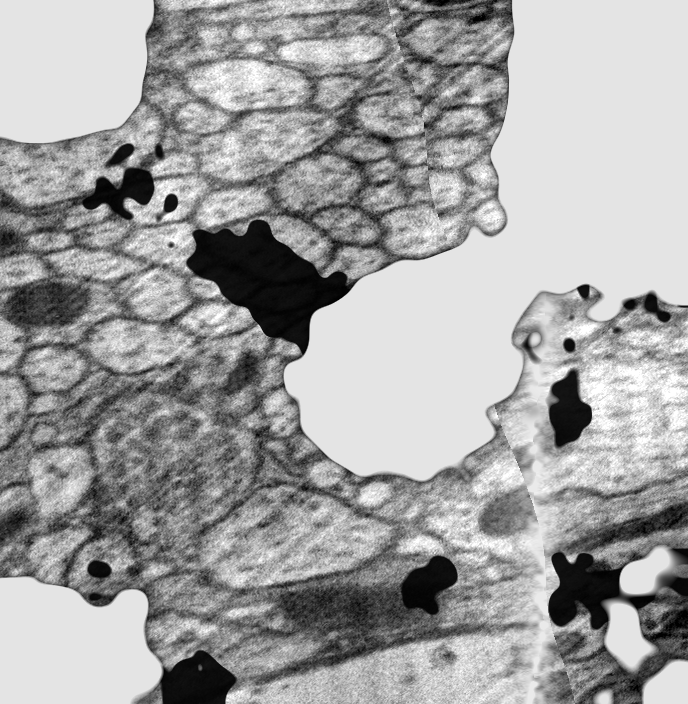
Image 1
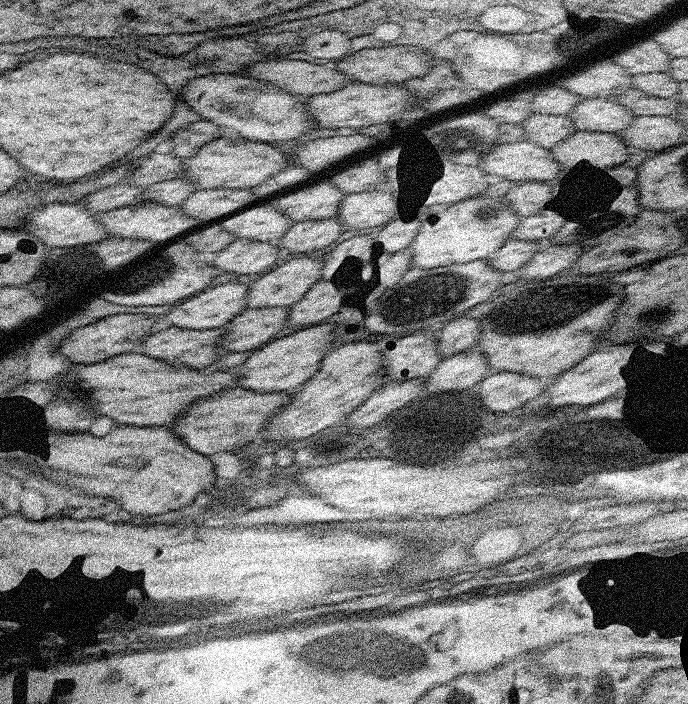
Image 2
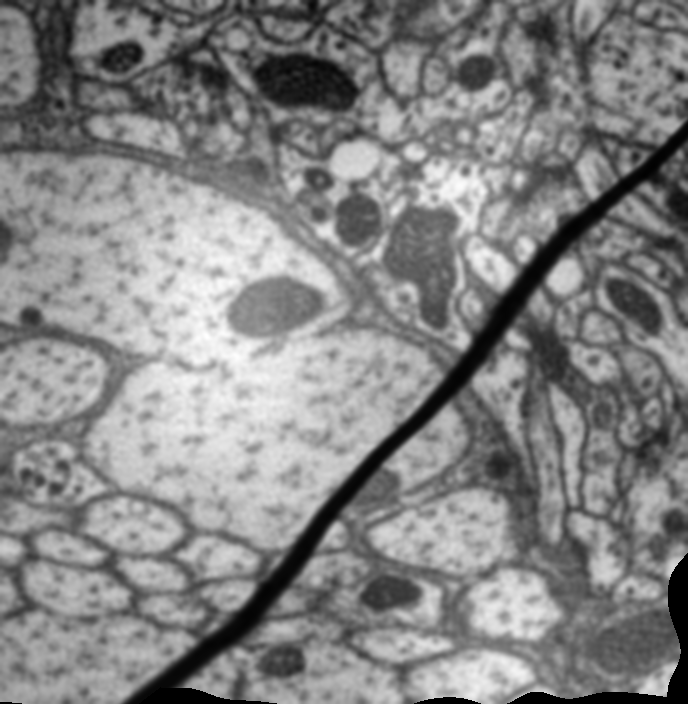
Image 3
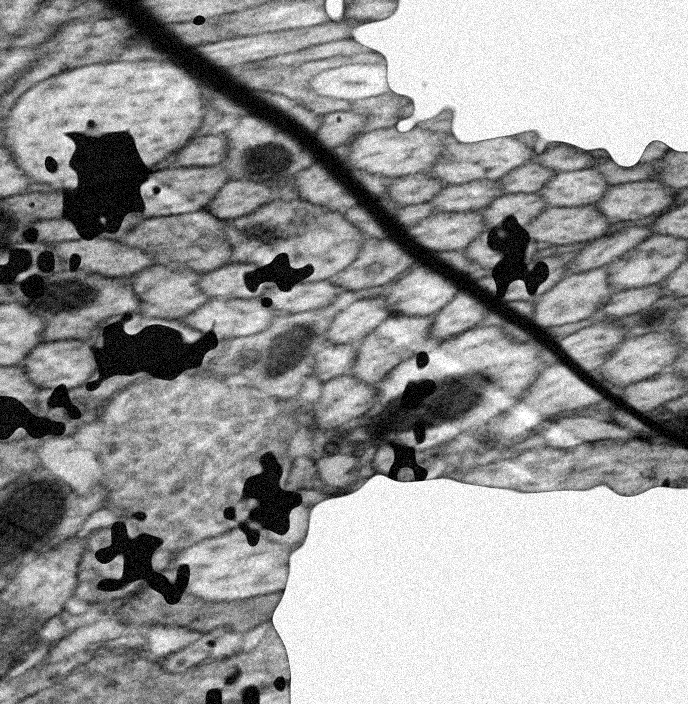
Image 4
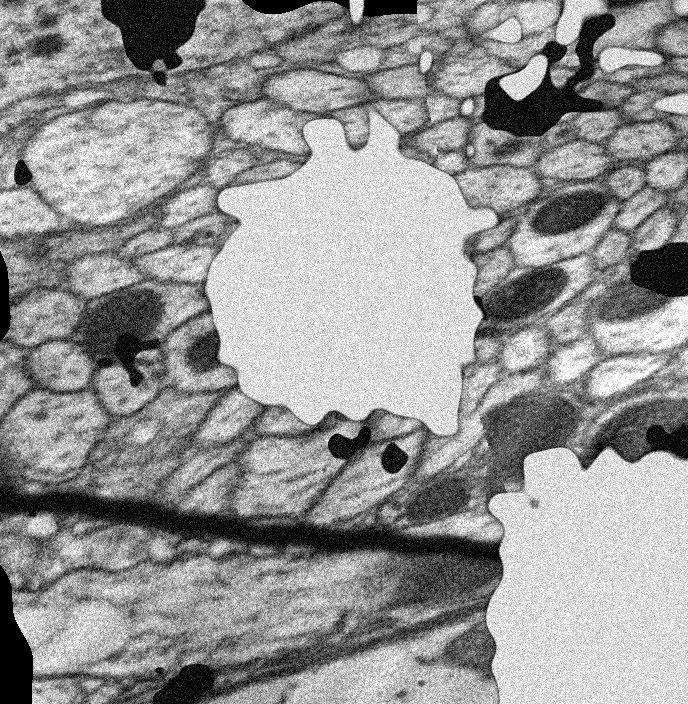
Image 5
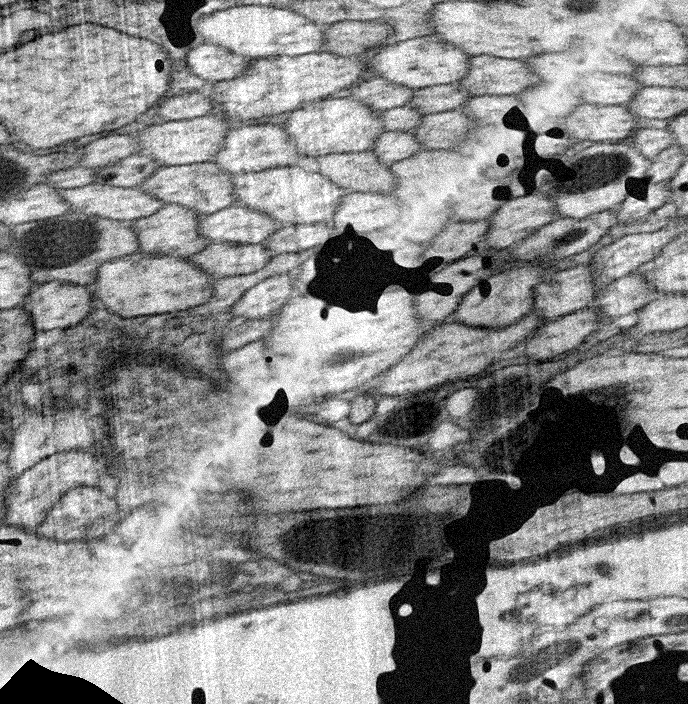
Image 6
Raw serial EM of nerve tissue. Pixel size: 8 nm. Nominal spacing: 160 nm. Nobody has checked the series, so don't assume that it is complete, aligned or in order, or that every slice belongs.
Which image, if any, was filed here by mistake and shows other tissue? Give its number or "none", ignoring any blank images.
3

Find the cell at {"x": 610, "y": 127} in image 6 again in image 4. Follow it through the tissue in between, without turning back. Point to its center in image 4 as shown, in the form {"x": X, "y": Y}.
{"x": 579, "y": 226}

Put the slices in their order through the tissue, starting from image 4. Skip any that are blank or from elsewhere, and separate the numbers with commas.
4, 1, 6, 5, 2

